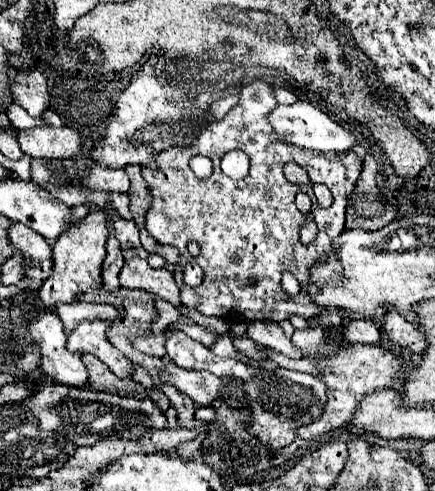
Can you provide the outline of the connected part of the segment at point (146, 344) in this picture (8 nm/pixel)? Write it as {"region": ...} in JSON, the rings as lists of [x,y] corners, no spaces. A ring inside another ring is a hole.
{"region":[[[167,331],[159,333],[159,335],[147,335],[147,337],[135,337],[133,345],[135,349],[139,349],[141,353],[149,353],[149,355],[165,355],[165,339],[167,339]]]}

